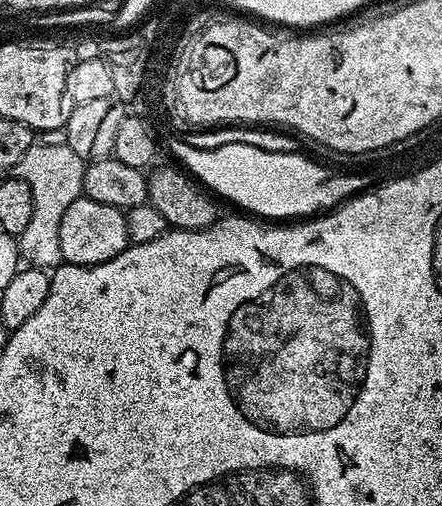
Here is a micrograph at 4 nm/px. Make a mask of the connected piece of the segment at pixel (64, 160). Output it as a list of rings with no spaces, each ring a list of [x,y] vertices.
[[[33,142],[30,150],[22,154],[18,165],[18,176],[29,184],[32,191],[33,213],[26,228],[22,230],[20,241],[21,257],[31,267],[52,270],[62,261],[62,246],[58,239],[58,230],[62,226],[62,214],[70,202],[74,202],[84,191],[86,161],[78,158],[66,142],[60,144],[40,144]]]

